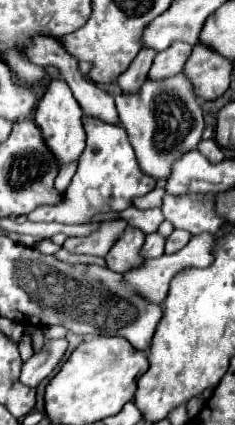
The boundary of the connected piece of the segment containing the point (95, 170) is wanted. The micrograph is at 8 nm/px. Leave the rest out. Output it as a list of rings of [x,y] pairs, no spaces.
[[[84,118],[86,128],[86,148],[78,160],[78,170],[66,190],[66,200],[56,206],[42,206],[28,214],[30,222],[60,222],[60,224],[88,224],[94,214],[124,210],[134,196],[148,194],[156,182],[146,176],[134,156],[128,142],[126,130],[122,126],[112,126],[96,118]]]

